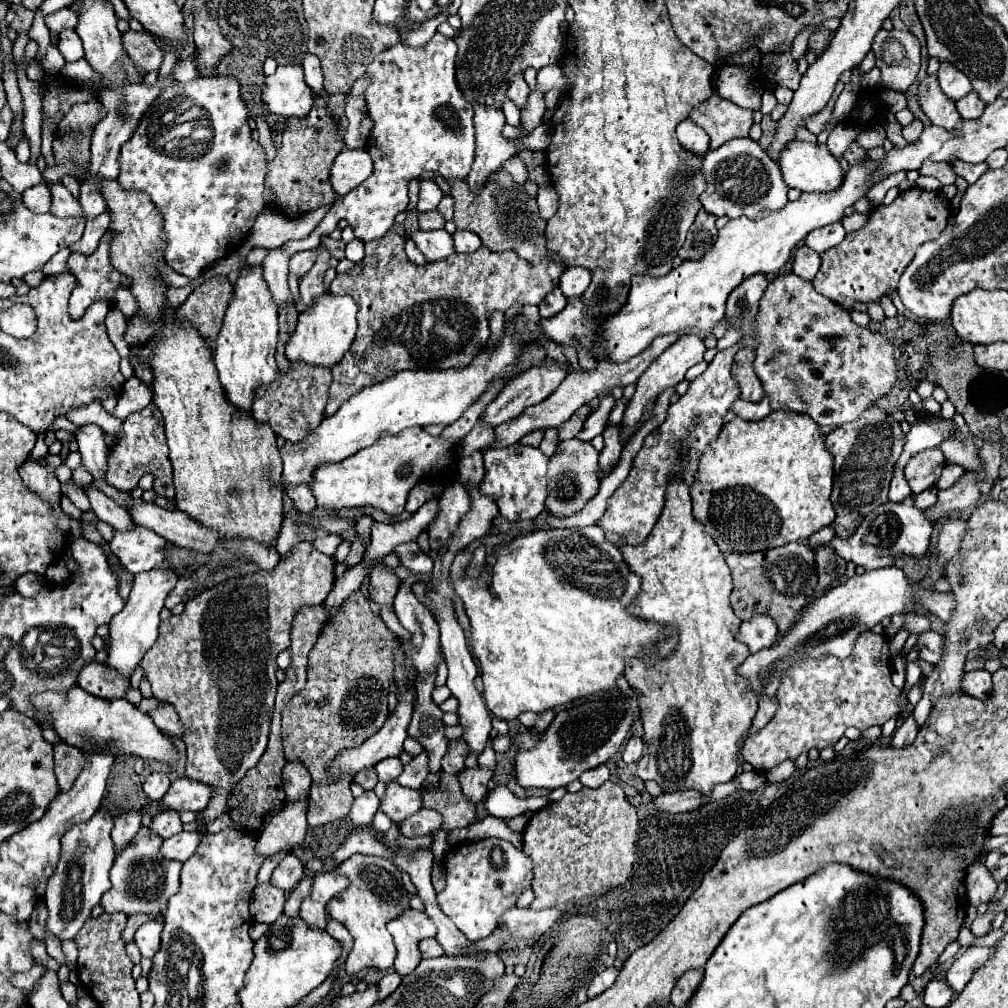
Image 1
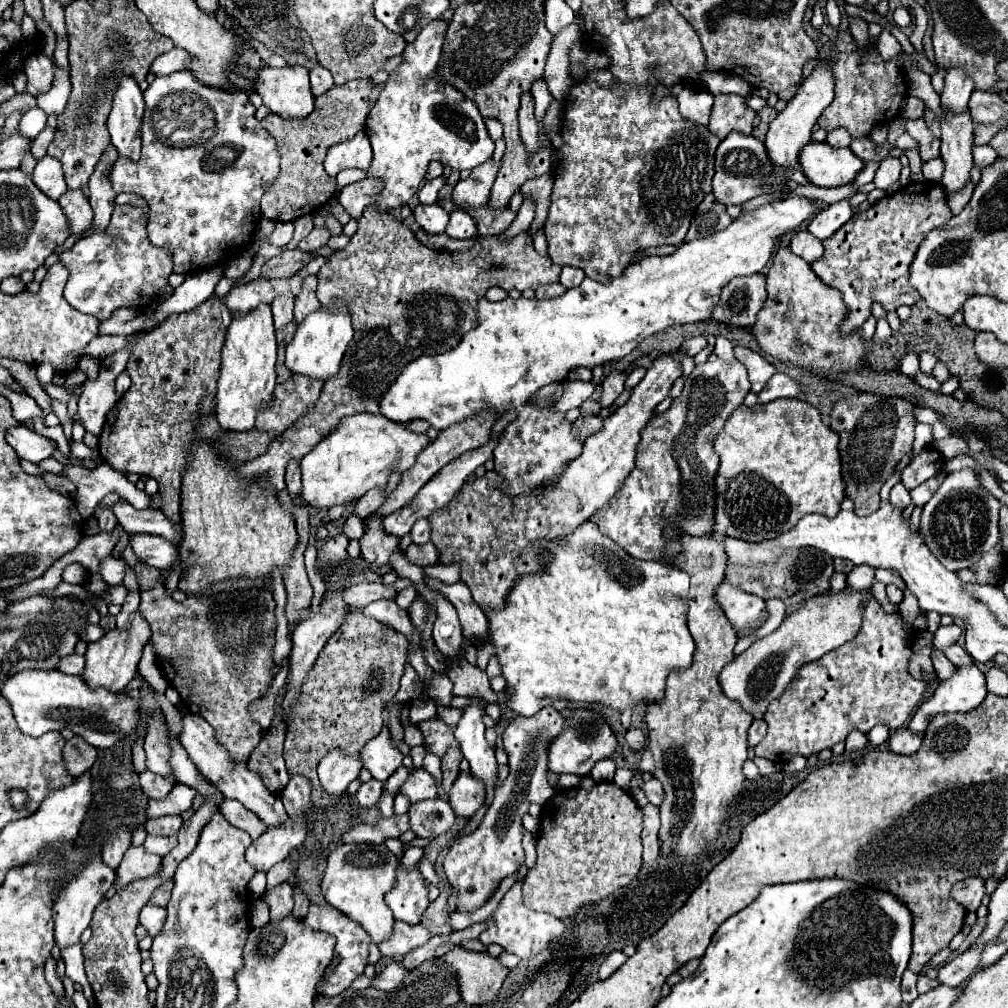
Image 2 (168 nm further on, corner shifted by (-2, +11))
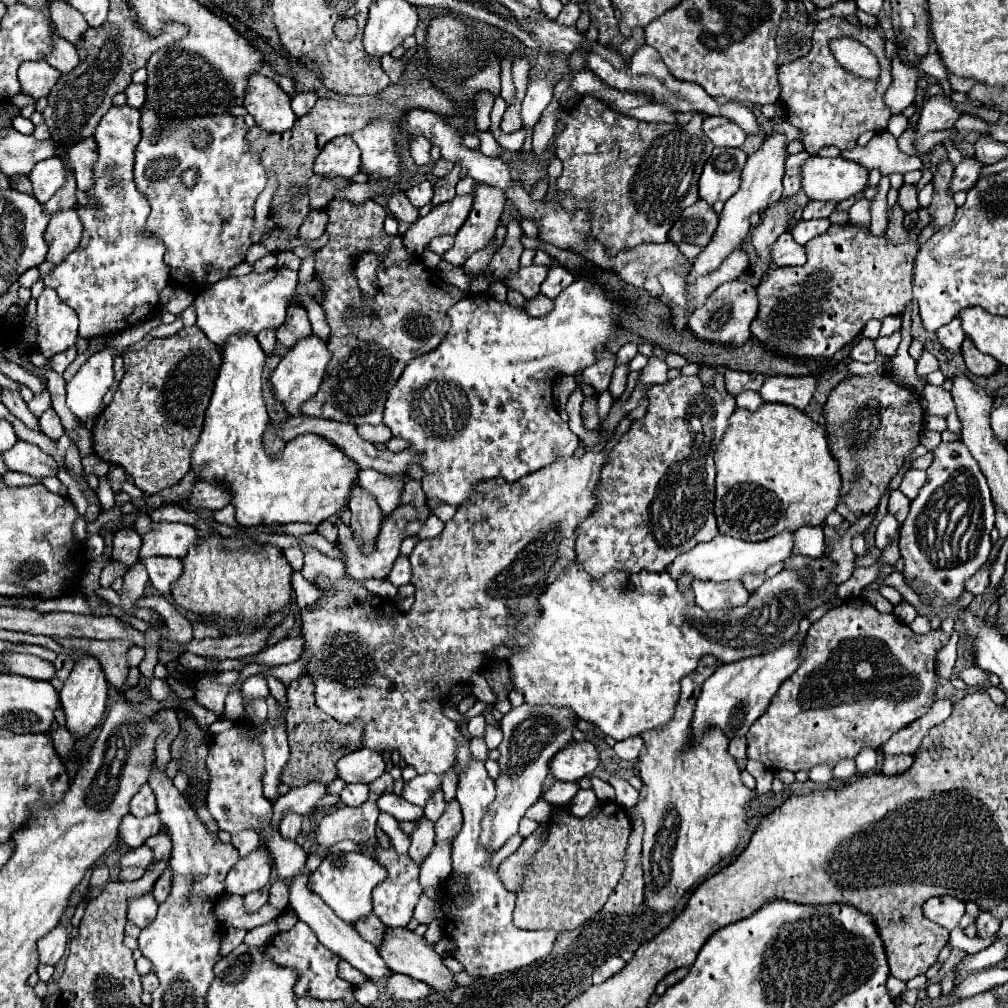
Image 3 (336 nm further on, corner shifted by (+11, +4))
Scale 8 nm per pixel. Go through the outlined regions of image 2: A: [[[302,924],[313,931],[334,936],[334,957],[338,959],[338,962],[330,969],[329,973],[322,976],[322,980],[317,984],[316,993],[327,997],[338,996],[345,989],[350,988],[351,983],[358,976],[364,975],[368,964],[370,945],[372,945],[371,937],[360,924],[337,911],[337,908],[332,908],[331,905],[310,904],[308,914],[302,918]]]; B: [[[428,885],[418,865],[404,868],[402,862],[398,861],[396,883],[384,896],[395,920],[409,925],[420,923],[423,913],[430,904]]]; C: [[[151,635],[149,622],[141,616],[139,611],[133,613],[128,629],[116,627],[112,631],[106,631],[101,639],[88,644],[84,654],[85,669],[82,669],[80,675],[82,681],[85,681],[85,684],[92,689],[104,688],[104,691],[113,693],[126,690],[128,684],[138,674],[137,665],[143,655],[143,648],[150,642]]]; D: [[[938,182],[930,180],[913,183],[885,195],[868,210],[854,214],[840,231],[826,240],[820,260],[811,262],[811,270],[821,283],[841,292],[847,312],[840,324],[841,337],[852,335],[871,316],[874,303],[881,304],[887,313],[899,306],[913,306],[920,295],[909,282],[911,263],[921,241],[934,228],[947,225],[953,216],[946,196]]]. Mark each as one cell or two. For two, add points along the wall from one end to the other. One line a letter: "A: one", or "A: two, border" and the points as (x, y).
A: one
B: one
C: one
D: one

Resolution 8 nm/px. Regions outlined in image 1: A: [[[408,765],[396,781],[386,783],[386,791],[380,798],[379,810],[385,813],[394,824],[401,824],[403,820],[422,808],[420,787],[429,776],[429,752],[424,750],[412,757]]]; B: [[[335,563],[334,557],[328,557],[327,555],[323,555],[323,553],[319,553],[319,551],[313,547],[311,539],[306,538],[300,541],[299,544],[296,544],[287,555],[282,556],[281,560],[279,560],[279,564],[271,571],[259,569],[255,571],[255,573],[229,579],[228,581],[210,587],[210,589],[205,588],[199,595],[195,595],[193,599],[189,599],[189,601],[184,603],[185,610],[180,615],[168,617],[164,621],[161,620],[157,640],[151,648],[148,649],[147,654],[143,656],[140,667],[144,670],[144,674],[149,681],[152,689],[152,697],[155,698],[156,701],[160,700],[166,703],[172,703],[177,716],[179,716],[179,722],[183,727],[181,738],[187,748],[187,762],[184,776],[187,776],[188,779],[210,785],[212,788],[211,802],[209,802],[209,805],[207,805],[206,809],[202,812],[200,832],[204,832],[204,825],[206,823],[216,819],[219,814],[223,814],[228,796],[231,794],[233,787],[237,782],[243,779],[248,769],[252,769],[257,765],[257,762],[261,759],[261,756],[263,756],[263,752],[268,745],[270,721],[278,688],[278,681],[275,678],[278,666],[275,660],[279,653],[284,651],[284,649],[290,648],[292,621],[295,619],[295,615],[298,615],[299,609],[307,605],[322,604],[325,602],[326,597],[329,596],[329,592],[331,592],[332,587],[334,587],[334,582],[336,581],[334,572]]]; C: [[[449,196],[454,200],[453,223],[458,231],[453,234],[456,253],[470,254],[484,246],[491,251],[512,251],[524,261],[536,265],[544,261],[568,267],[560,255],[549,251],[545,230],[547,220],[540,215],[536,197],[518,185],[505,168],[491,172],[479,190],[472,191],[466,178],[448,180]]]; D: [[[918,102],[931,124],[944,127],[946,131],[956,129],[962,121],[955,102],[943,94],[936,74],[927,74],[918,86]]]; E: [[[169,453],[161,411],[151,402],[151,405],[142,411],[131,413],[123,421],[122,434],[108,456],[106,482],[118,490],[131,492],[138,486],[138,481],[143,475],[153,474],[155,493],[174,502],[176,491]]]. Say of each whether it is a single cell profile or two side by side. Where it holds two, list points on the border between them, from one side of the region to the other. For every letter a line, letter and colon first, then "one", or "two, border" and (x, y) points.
A: two, border (396, 779), (404, 786), (419, 790)
B: one
C: two, border (458, 230), (471, 230), (480, 239), (482, 245)
D: one
E: one

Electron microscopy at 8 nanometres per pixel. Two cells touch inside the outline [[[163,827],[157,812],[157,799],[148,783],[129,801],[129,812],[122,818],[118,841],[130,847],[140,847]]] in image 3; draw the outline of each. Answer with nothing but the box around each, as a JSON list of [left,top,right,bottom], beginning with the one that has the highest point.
[[129,783,157,818],[118,812,162,849]]

